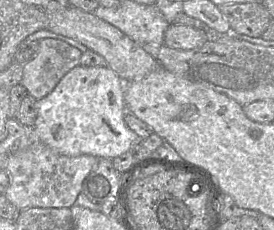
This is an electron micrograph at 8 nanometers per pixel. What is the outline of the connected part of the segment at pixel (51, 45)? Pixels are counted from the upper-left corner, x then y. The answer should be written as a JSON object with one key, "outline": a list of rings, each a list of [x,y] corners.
{"outline":[[[53,38],[39,41],[34,59],[23,66],[21,84],[36,100],[47,96],[71,69],[80,65],[81,51]]]}

